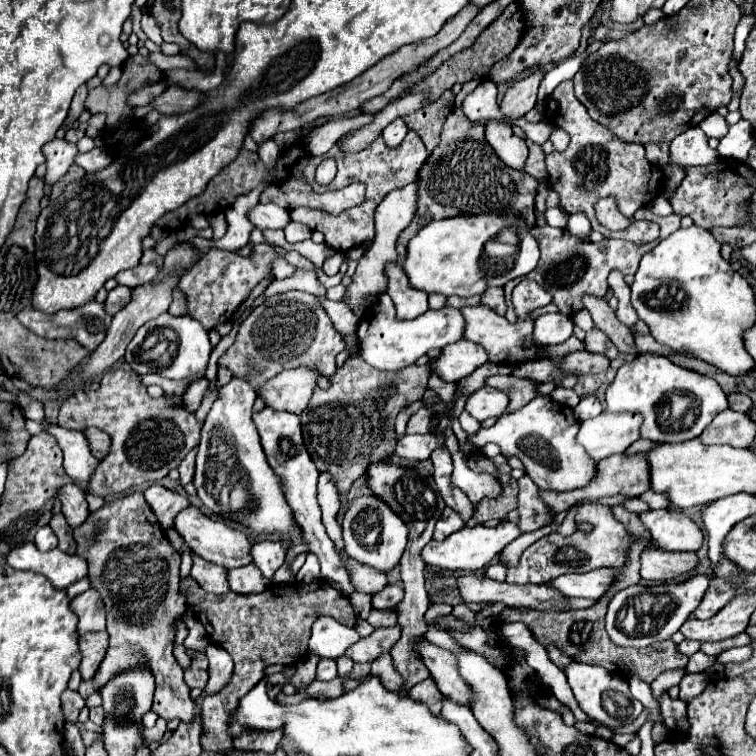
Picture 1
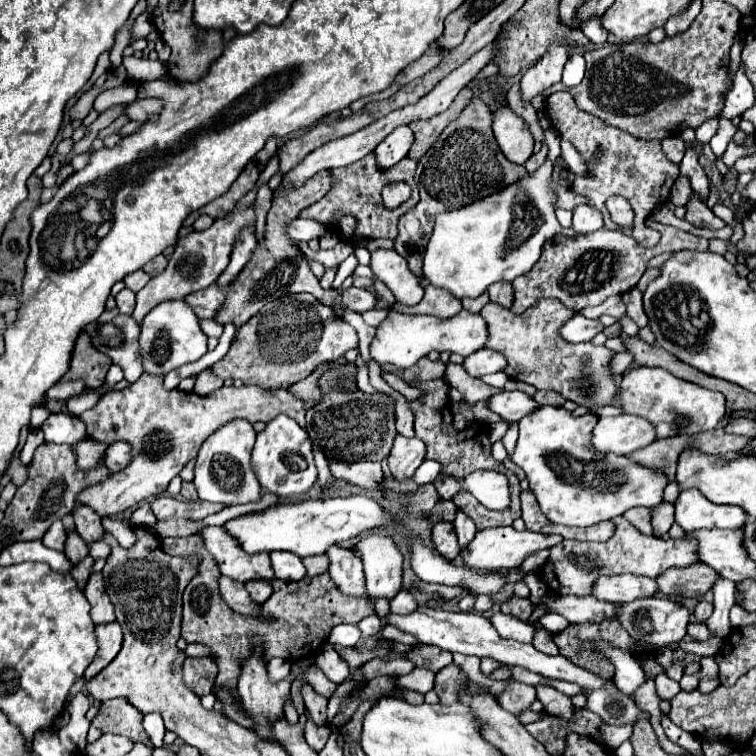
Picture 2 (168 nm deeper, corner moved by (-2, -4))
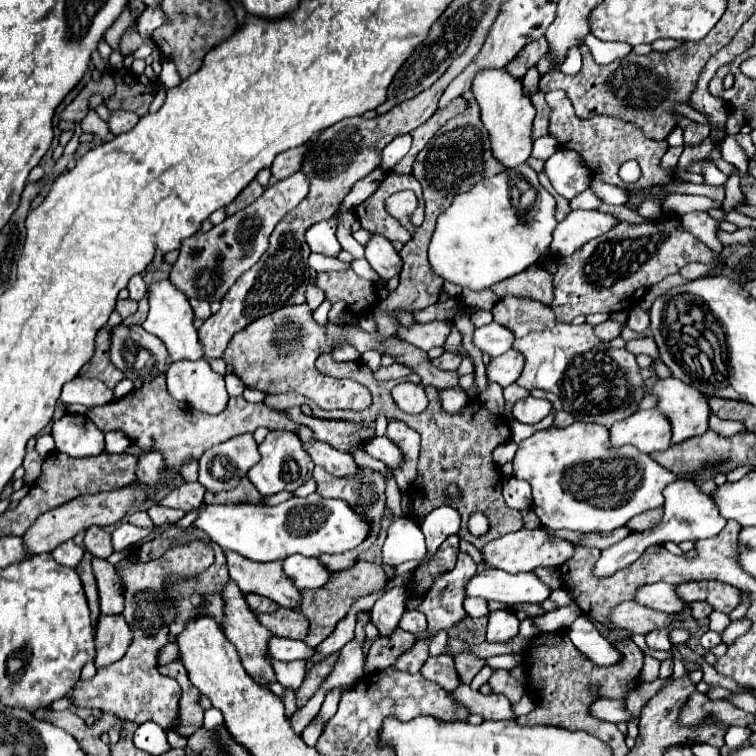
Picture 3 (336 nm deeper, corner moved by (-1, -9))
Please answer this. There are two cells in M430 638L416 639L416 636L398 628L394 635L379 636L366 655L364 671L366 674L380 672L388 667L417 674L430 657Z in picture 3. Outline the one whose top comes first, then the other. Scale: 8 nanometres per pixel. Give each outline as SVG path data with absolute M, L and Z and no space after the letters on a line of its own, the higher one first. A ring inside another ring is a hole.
M400 628L396 629L392 636L379 636L366 655L365 673L380 672L388 667L393 667L393 664L397 662L401 655L413 648L416 641L418 641L416 636Z
M425 637L423 640L416 641L415 645L410 651L406 651L401 655L397 662L393 664L393 668L401 671L408 671L412 674L417 674L422 669L423 664L430 657L429 654L430 638Z

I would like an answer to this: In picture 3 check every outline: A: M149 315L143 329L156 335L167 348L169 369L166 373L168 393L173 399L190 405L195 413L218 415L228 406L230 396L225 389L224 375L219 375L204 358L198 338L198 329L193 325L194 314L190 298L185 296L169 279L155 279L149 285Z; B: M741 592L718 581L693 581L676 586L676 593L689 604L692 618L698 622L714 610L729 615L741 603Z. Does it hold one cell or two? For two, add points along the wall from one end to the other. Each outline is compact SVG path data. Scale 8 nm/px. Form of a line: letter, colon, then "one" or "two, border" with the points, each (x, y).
A: two, border (203, 358), (196, 358), (194, 360), (181, 359), (170, 364)
B: two, border (689, 605), (694, 600), (702, 600), (713, 610)

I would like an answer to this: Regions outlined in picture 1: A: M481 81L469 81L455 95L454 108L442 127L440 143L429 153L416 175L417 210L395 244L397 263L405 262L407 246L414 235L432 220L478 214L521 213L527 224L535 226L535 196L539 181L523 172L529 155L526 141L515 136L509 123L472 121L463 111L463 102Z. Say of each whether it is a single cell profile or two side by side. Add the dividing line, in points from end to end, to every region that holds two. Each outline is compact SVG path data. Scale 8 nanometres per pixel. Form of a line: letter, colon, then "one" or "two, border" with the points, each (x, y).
A: two, border (486, 122), (484, 124), (484, 136), (487, 143), (506, 165), (522, 170)

